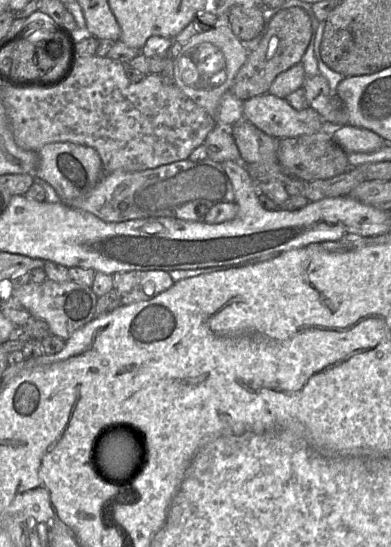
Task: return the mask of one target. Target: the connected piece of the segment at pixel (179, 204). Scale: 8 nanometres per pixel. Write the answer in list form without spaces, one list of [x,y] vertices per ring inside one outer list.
[[[206,158],[202,161],[194,162],[185,159],[137,172],[116,170],[103,175],[96,187],[87,196],[86,201],[73,199],[62,203],[78,210],[92,213],[105,222],[118,223],[151,217],[172,217],[185,221],[202,221],[203,219],[196,213],[197,205],[204,205],[209,209],[215,204],[224,202],[234,202],[234,191],[231,181],[220,163]]]

